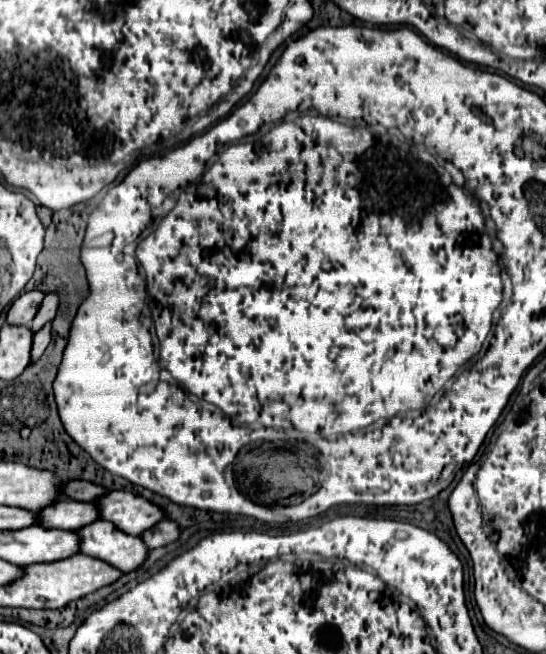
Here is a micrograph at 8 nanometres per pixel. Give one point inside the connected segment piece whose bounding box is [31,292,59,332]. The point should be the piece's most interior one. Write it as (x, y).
(48, 309)

